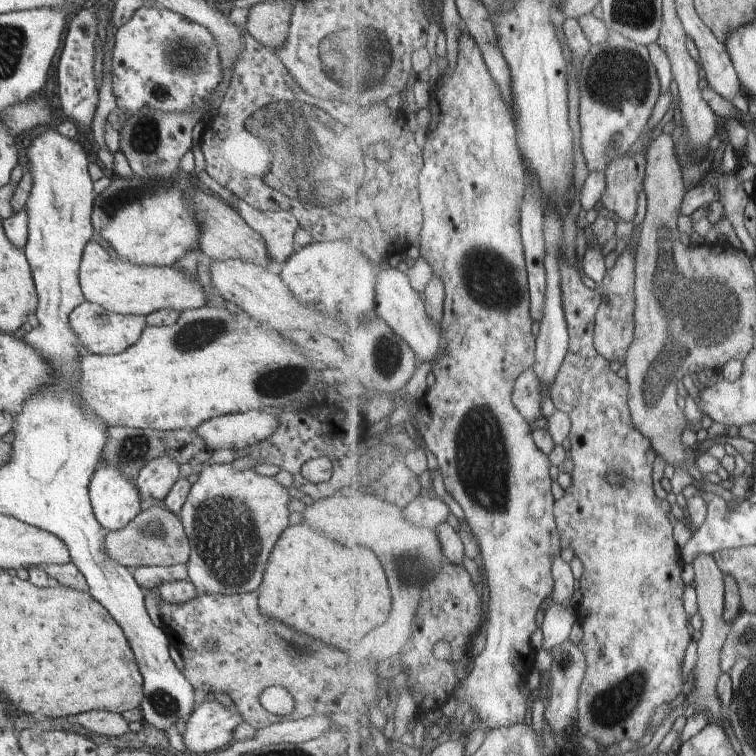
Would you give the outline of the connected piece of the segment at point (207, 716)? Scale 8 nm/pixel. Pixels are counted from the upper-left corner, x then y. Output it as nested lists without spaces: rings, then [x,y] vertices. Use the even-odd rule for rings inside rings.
[[[217,700],[204,701],[183,723],[182,740],[186,750],[199,755],[226,748],[233,740],[236,726],[240,726],[242,721],[236,707],[228,708]]]

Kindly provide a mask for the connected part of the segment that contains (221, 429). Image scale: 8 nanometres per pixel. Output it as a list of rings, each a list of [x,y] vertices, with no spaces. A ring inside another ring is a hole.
[[[248,410],[206,420],[194,430],[202,442],[215,450],[239,450],[256,445],[274,434],[278,416],[262,410]]]

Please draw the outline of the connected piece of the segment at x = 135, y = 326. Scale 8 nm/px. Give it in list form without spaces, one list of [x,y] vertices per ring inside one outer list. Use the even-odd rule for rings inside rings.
[[[83,301],[69,314],[70,328],[78,336],[80,346],[84,346],[88,353],[97,355],[120,354],[129,346],[132,346],[144,328],[146,328],[145,316],[121,315],[112,313],[102,308],[99,304]]]

